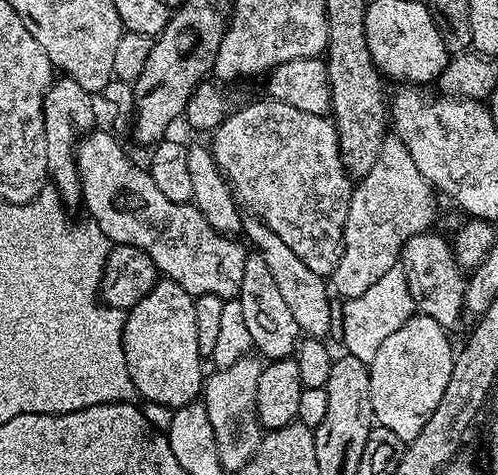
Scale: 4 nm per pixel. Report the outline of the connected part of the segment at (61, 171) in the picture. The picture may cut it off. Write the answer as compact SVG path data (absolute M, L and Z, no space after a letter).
M65 76L55 77L44 95L44 144L46 145L46 173L49 181L57 190L63 203L73 208L82 202L82 184L78 175L78 156L76 147L81 132L95 129L94 102L91 91L80 88L76 80Z

